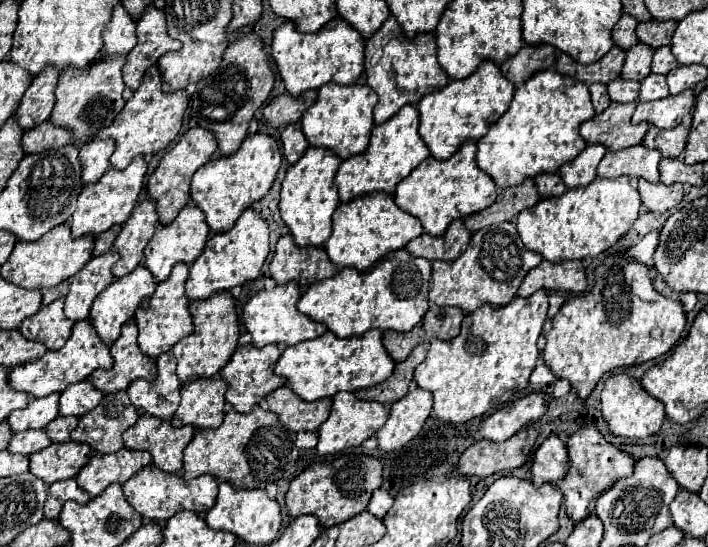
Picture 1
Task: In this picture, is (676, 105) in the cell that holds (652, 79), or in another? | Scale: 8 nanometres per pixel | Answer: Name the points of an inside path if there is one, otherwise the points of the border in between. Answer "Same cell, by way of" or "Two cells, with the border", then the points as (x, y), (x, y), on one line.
Two cells, with the border (637, 102), (657, 101), (661, 98), (666, 98), (667, 96), (669, 96), (670, 93)

